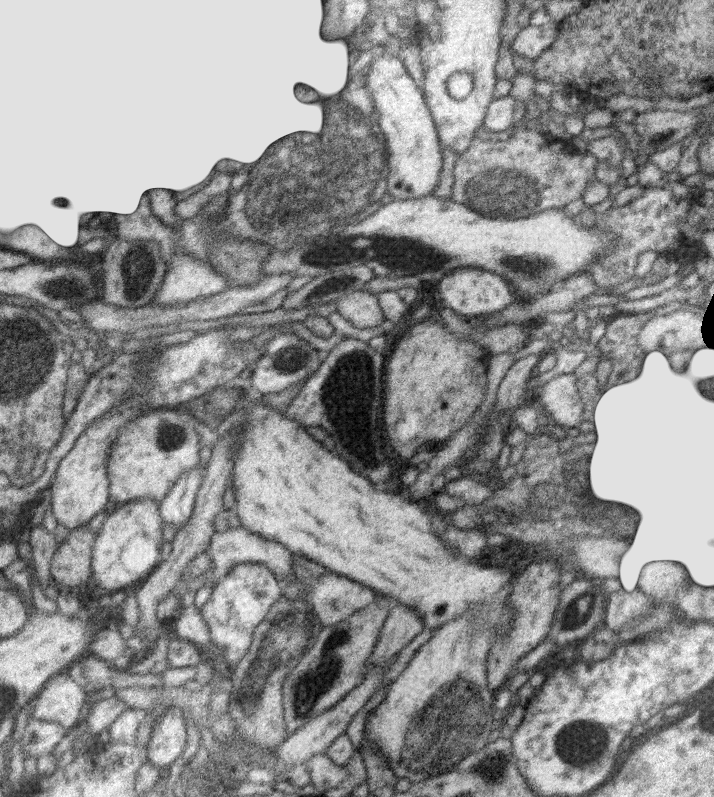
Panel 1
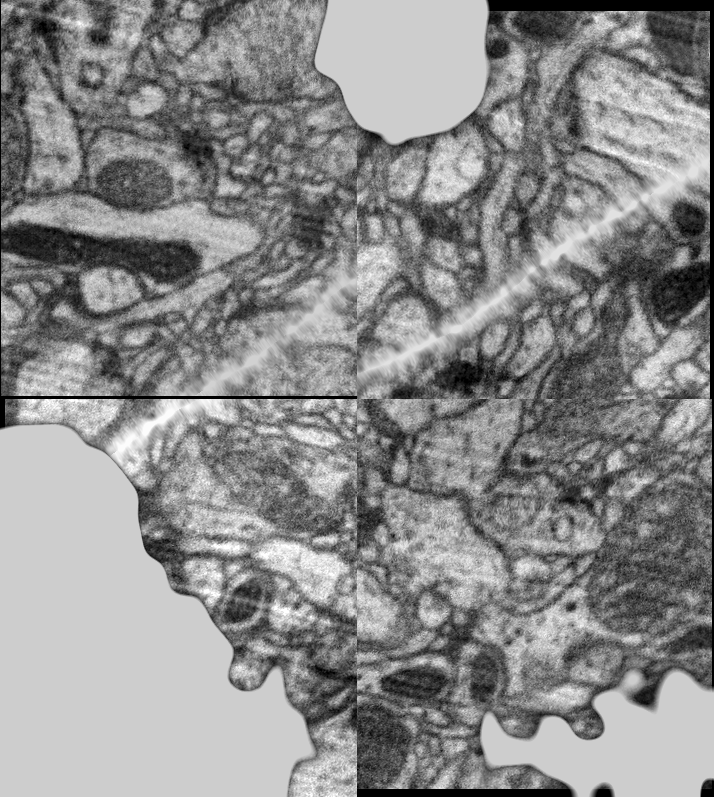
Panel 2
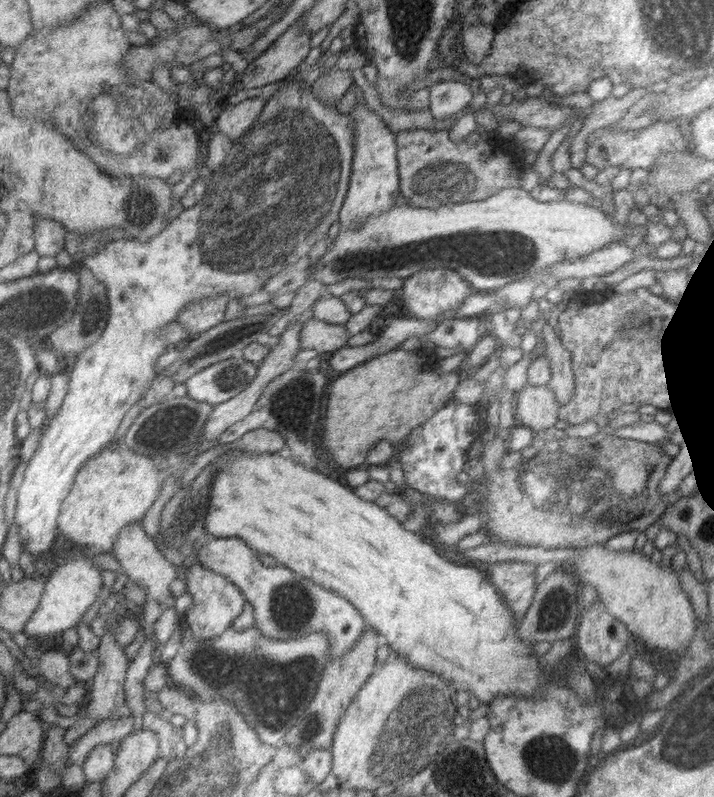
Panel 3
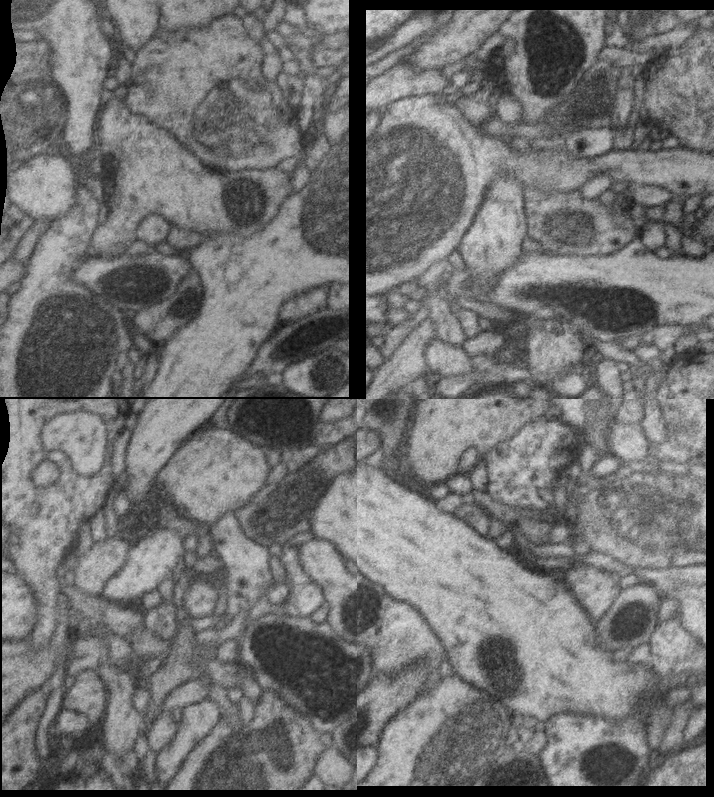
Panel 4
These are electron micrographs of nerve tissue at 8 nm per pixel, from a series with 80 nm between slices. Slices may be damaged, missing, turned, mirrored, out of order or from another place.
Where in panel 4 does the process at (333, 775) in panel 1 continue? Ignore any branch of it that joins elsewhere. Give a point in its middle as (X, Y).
(333, 769)

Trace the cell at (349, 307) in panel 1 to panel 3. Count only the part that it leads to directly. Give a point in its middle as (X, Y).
(316, 336)

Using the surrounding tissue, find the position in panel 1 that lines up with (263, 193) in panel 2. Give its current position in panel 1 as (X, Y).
(629, 194)

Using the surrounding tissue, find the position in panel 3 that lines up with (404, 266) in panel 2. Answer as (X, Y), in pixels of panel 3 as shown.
(25, 685)

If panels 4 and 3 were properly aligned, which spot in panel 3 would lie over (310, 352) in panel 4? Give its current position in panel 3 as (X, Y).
(210, 363)

